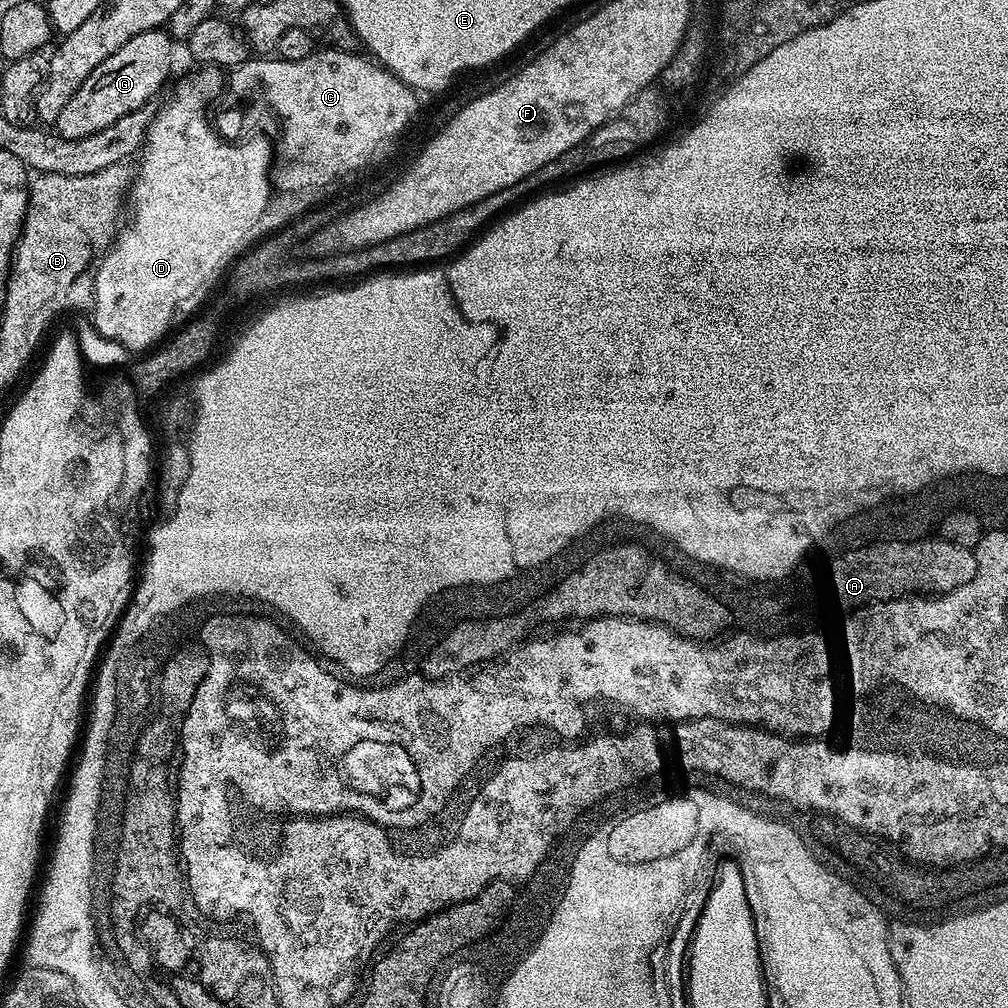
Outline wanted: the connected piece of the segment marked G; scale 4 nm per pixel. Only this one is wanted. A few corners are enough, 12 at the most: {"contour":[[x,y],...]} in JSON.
{"contour":[[167,31],[140,33],[66,103],[71,140],[145,107],[172,72]]}

